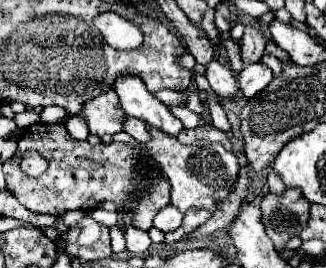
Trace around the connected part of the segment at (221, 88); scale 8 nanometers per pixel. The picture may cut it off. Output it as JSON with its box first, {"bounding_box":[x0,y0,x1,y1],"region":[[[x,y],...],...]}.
{"bounding_box":[204,58,238,98],"region":[[[216,58],[210,60],[210,66],[204,66],[206,68],[206,78],[210,82],[210,88],[220,94],[220,96],[226,96],[226,98],[234,98],[238,88],[236,88],[236,78],[232,76],[230,68],[220,64]]]}

